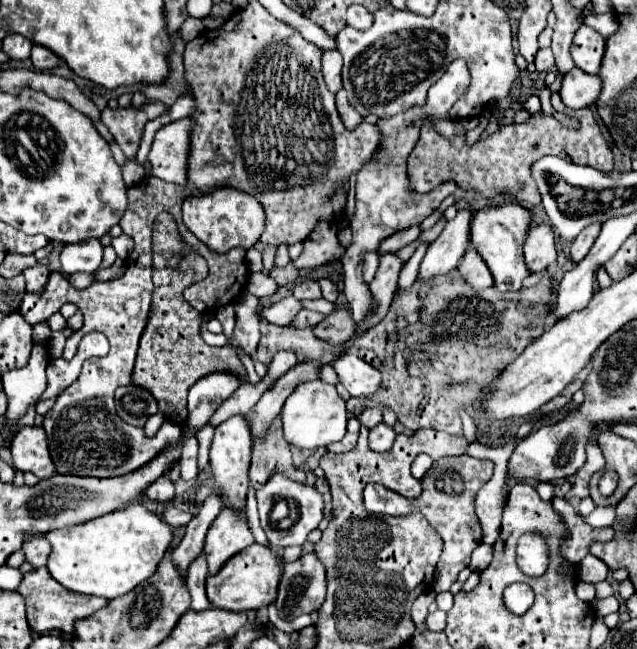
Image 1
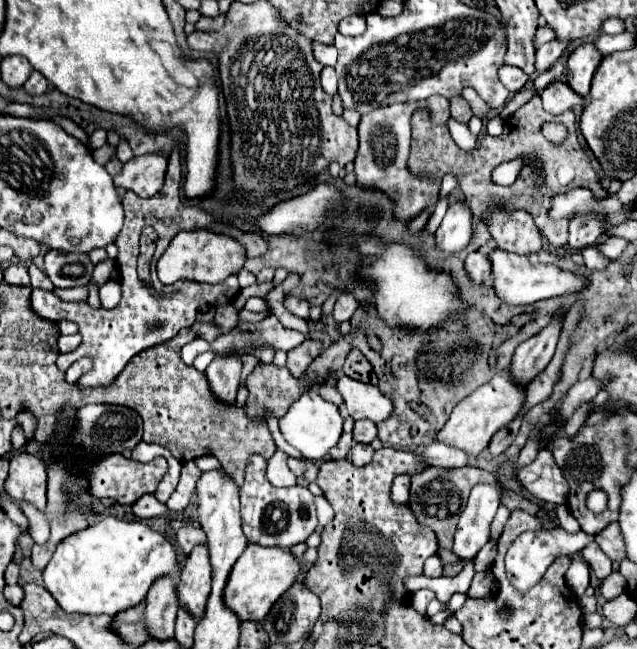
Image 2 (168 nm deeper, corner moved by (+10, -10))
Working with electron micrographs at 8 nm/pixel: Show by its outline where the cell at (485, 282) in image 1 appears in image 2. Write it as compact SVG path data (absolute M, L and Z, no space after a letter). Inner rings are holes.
M470 252L468 258L466 258L466 270L472 278L472 282L480 284L480 282L486 282L488 276L492 274L492 268L490 268L490 258L482 252Z

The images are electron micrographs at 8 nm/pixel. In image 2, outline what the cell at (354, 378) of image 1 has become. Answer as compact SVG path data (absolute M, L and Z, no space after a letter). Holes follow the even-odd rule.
M340 376L336 388L342 394L342 398L348 406L348 414L354 420L368 418L378 424L378 422L384 422L390 418L394 406L390 402L390 398L378 390L378 386L360 384L348 376Z

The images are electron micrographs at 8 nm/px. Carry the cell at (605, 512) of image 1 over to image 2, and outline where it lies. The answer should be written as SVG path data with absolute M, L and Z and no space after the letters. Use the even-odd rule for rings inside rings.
M560 526L554 528L554 530L530 530L530 532L524 532L508 548L508 554L506 554L508 580L518 590L528 590L528 588L532 588L534 584L538 584L542 580L548 566L554 564L560 556L574 556L576 552L580 552L590 542L594 542L594 536L588 536L586 532L566 534Z

